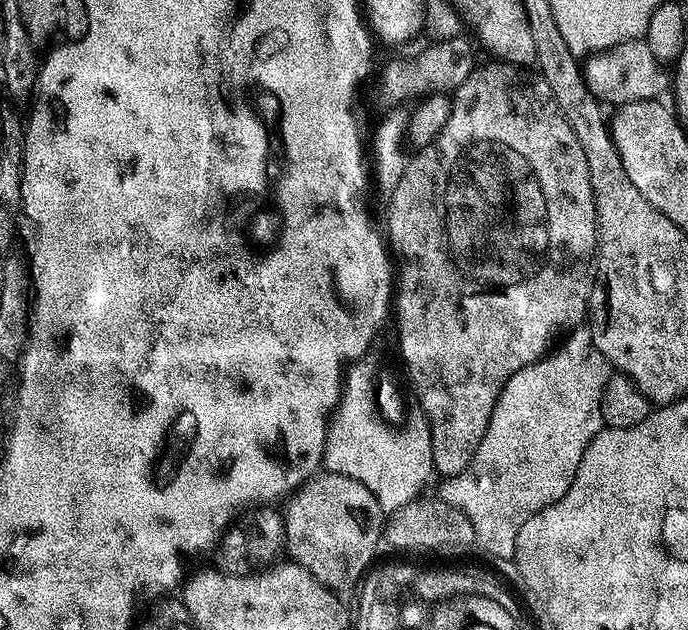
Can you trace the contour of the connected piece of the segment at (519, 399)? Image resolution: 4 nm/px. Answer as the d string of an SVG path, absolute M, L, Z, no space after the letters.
M580 334L569 335L547 358L540 360L536 364L526 366L522 370L518 370L508 379L506 386L500 392L500 397L496 400L492 417L486 426L486 434L482 438L482 442L476 451L478 458L470 458L466 470L462 470L457 476L447 477L447 479L443 481L444 485L441 486L440 492L438 492L439 499L444 500L450 506L454 506L458 510L462 510L462 514L466 514L466 518L470 518L470 526L474 526L476 544L479 545L479 547L484 547L490 555L497 556L500 560L511 561L513 557L515 557L518 530L520 527L530 518L534 518L534 514L538 510L542 510L546 506L558 502L558 498L562 498L562 494L566 494L566 490L570 490L570 482L574 482L574 474L578 474L578 462L582 462L582 454L586 454L586 446L590 446L590 442L599 434L601 428L604 427L600 403L602 402L602 390L606 386L610 375L610 365L608 361L602 358L600 351L592 345L591 335L576 335Z

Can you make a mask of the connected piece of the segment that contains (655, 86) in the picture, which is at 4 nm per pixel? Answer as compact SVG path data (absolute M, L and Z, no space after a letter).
M644 38L627 40L621 44L615 44L613 48L603 48L600 52L591 53L583 61L582 71L590 94L594 94L597 100L605 105L619 106L621 104L629 104L630 102L638 102L639 100L654 100L663 97L663 92L665 95L670 88L670 76L664 73L667 72L665 67L657 63L654 54L650 54L650 46L647 39Z

